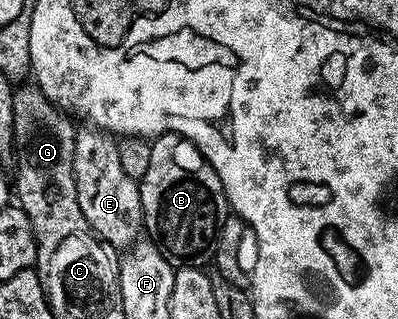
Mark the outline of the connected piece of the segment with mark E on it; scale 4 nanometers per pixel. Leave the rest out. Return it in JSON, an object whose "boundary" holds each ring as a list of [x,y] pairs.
{"boundary":[[[92,126],[82,127],[75,138],[75,189],[78,191],[79,209],[83,210],[88,227],[100,239],[106,241],[116,250],[128,250],[143,232],[143,217],[141,214],[141,189],[138,181],[132,180],[123,170],[119,162],[117,140],[108,132],[102,132]]]}

